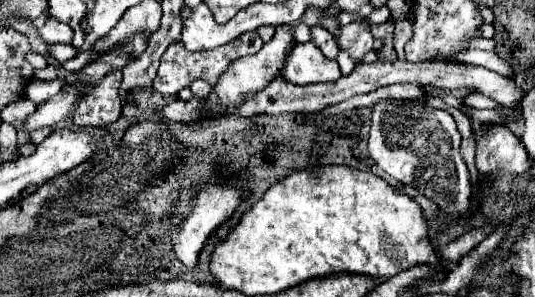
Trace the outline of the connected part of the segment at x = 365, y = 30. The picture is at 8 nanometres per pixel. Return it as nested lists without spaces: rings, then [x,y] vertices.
[[[350,22],[350,24],[342,26],[334,36],[338,40],[338,46],[348,50],[348,54],[352,56],[354,62],[358,62],[374,46],[374,36],[366,22]]]

